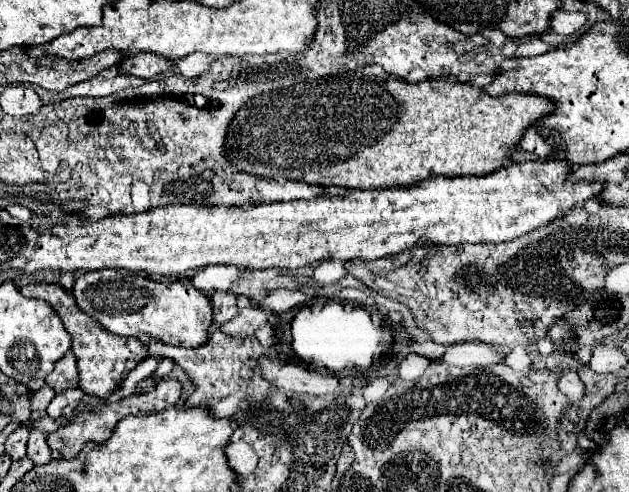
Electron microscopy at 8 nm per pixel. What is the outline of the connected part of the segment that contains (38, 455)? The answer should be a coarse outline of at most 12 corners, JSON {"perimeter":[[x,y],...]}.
{"perimeter":[[31,431],[27,457],[35,465],[51,461],[47,435]]}

